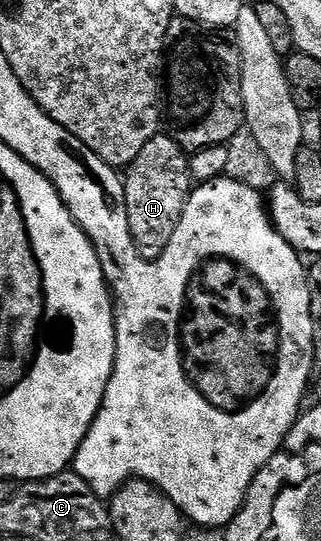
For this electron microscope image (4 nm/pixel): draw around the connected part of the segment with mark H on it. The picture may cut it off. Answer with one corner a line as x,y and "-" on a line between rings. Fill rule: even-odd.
162,131
153,136
151,143
143,146
143,151
139,151
124,170
127,223
137,254
143,259
157,261
167,243
171,243
175,227
179,227
179,219
195,185
193,176
189,174
189,158
190,154
183,146
168,132

